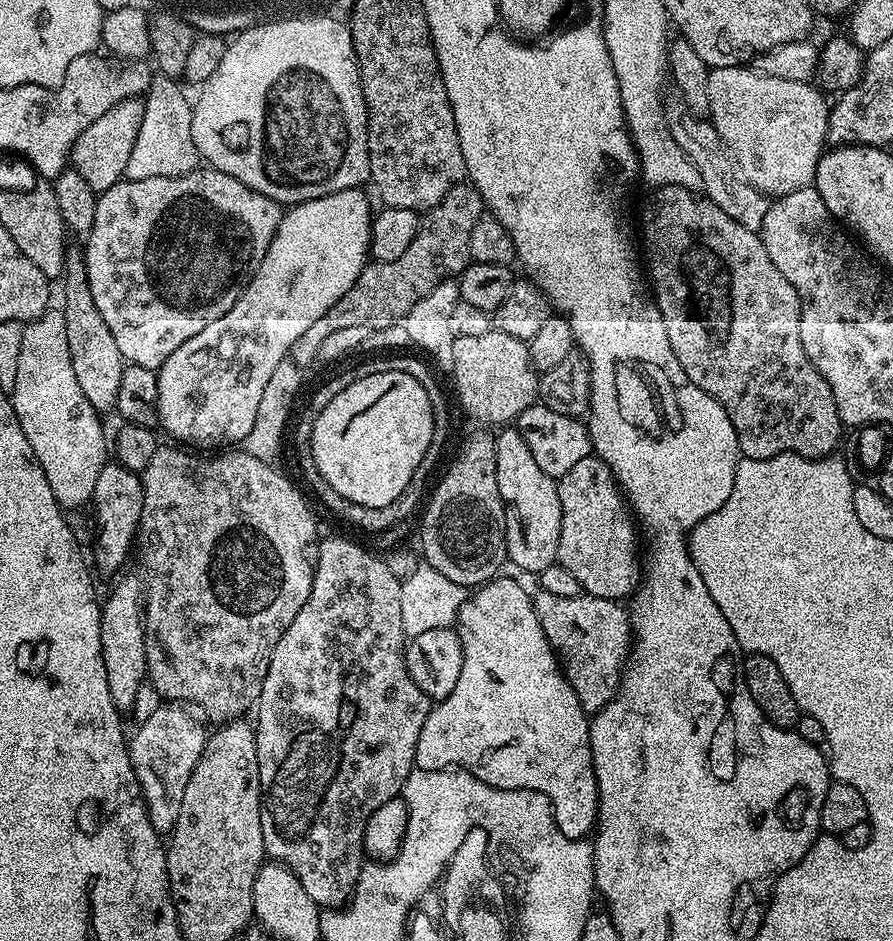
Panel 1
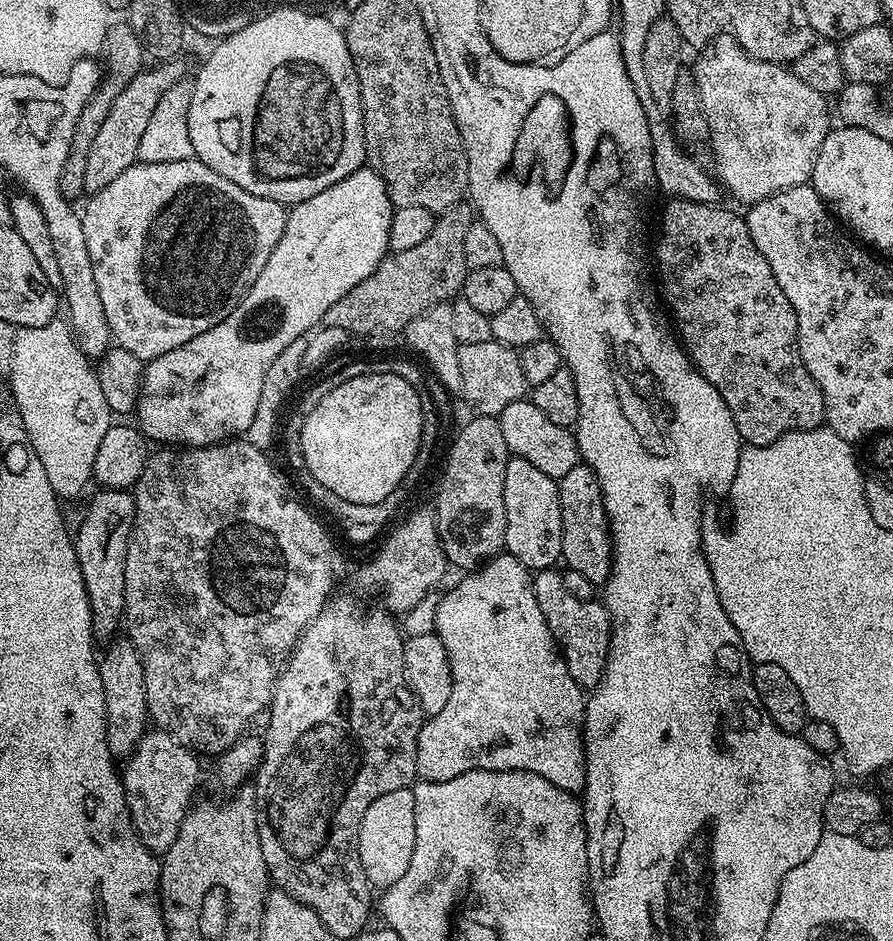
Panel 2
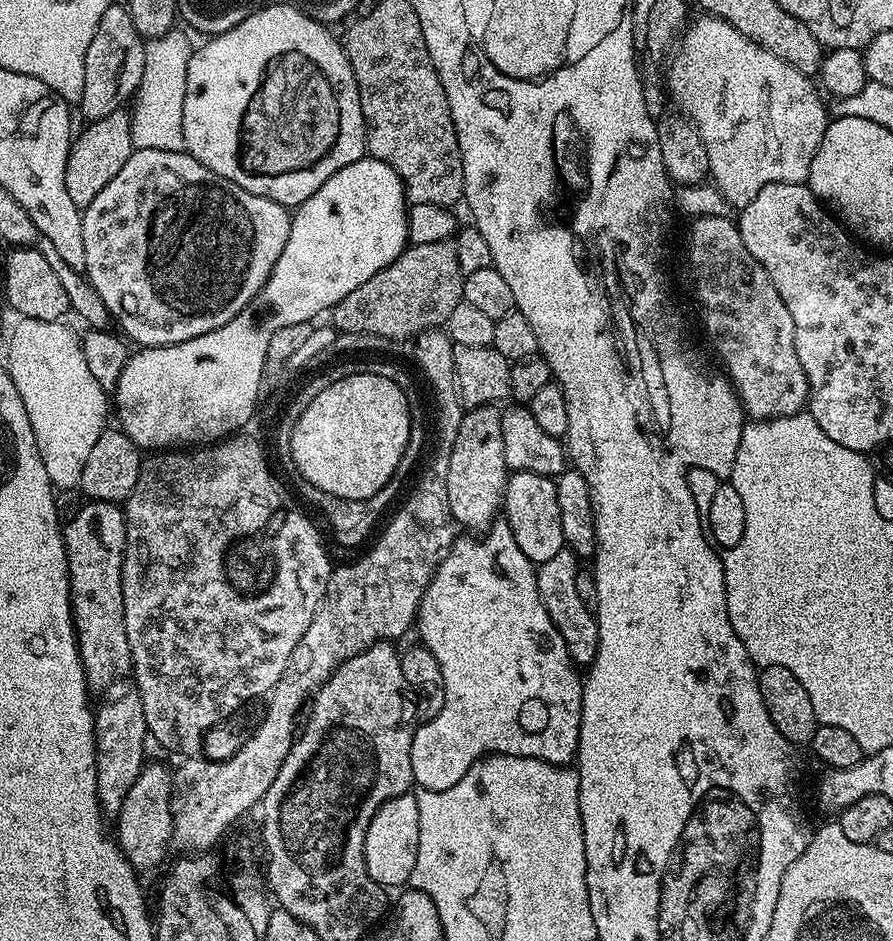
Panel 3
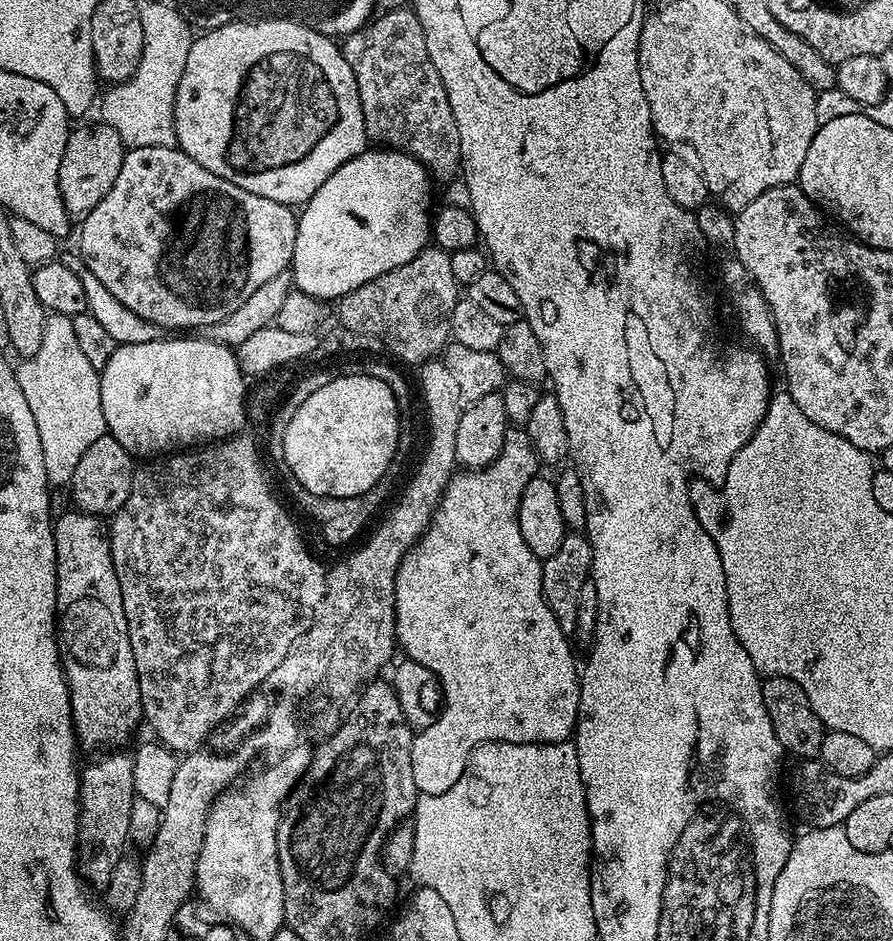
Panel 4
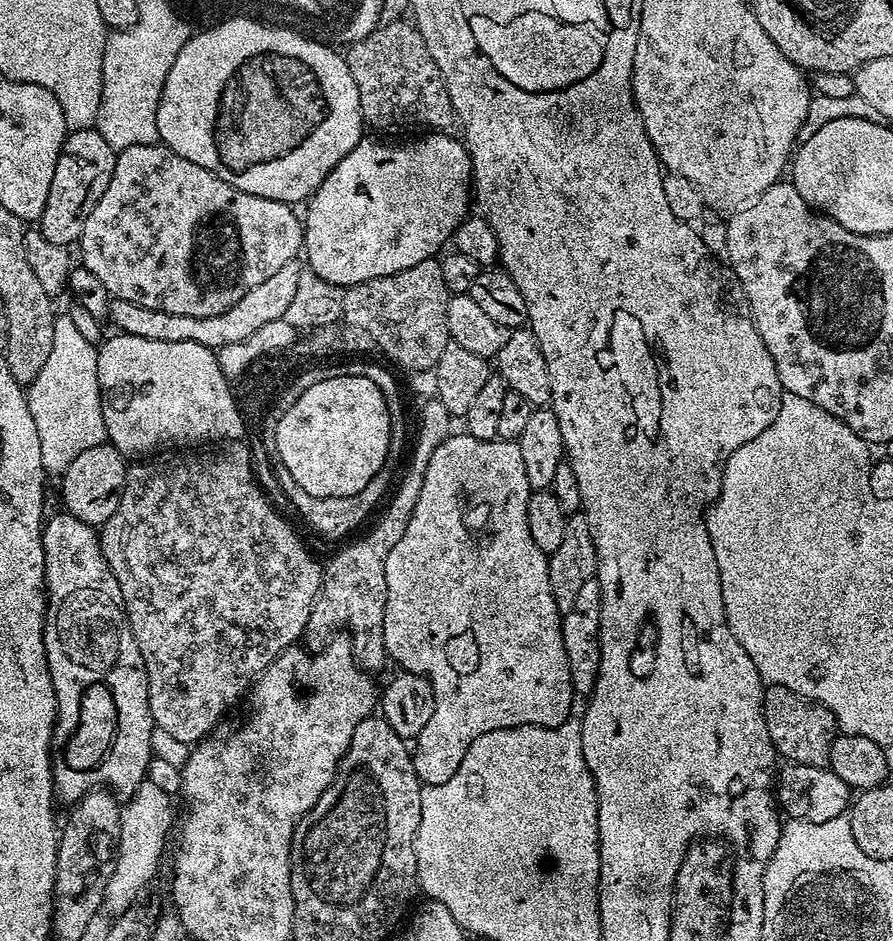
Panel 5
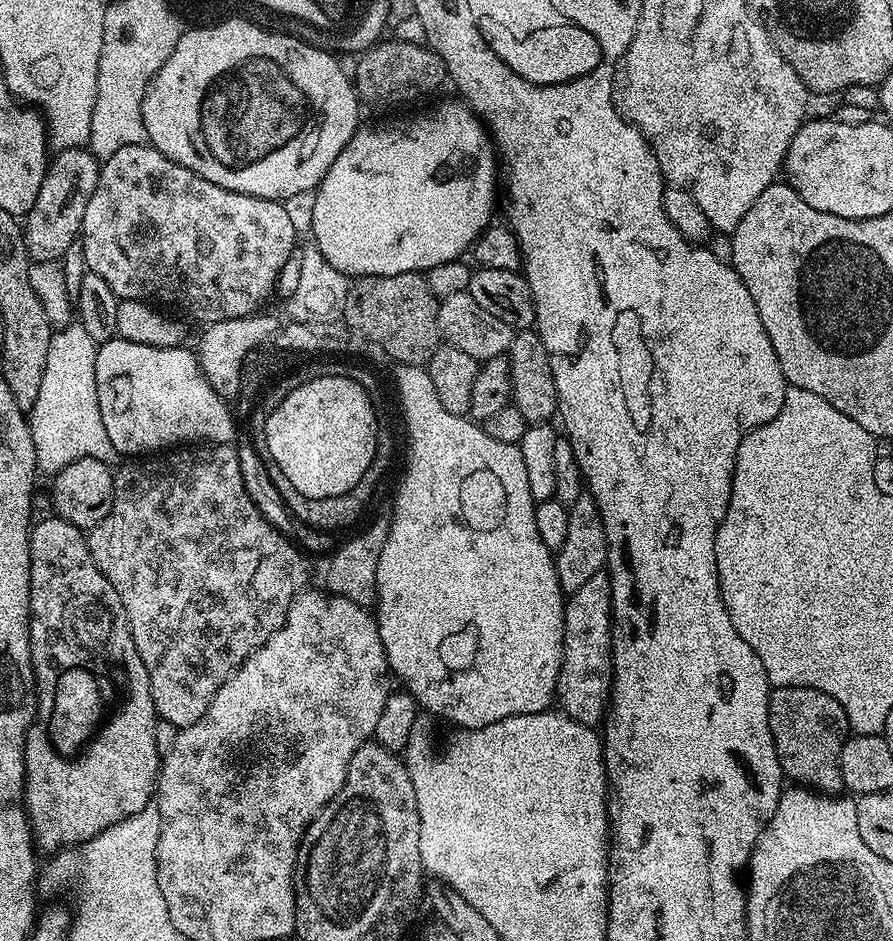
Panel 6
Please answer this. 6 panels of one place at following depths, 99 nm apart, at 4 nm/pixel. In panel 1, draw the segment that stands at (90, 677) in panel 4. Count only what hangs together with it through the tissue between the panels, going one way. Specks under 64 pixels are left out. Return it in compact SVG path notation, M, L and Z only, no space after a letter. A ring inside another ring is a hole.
M109 462L102 466L102 474L98 474L98 482L90 501L91 507L96 507L94 551L96 550L96 564L102 571L119 573L119 568L127 562L132 539L135 541L138 536L143 497L144 481L137 473L119 462Z

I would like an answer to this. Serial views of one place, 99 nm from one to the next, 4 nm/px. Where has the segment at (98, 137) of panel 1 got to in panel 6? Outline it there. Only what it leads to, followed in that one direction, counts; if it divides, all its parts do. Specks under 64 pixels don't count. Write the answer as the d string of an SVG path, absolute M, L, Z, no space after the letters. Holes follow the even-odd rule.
M87 147L67 148L49 159L48 169L42 178L42 190L38 190L38 199L22 220L29 261L59 261L66 250L77 243L90 194L94 194L98 186L100 165L101 161Z

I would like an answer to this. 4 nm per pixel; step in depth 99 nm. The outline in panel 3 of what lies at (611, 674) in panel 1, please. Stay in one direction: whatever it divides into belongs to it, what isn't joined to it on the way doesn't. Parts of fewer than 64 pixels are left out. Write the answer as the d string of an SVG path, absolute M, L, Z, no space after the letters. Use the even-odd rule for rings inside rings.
M569 548L558 550L550 562L542 562L536 570L538 594L542 598L542 606L546 606L546 614L550 614L550 622L562 634L562 642L566 642L566 650L570 654L572 663L577 666L587 666L598 654L598 626L593 609L578 598L576 589L576 573L578 571L578 557Z

